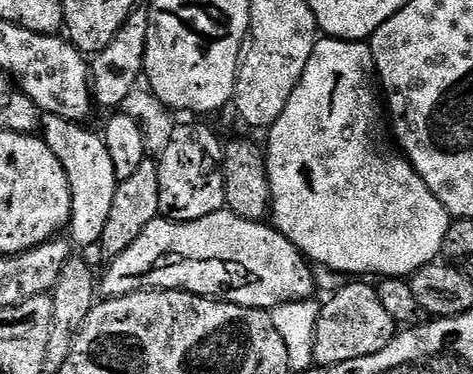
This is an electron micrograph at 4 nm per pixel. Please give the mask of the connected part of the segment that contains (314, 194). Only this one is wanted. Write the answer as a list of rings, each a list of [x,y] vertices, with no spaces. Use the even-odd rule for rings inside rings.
[[[328,36],[318,37],[315,48],[311,52],[311,60],[307,60],[307,68],[295,84],[295,92],[291,92],[291,100],[287,100],[287,108],[283,108],[283,116],[275,120],[275,124],[268,127],[269,146],[264,151],[266,160],[267,176],[270,180],[270,196],[272,198],[271,222],[272,225],[295,248],[301,251],[310,263],[318,267],[326,266],[337,274],[349,274],[345,276],[369,276],[365,274],[378,274],[378,279],[404,278],[408,279],[416,270],[429,266],[442,257],[445,249],[445,237],[449,231],[451,215],[427,188],[423,176],[413,170],[413,165],[408,158],[395,145],[391,137],[391,126],[387,121],[387,110],[383,105],[382,95],[379,93],[379,82],[375,77],[372,49],[365,42],[344,42],[341,38],[330,38]]]

